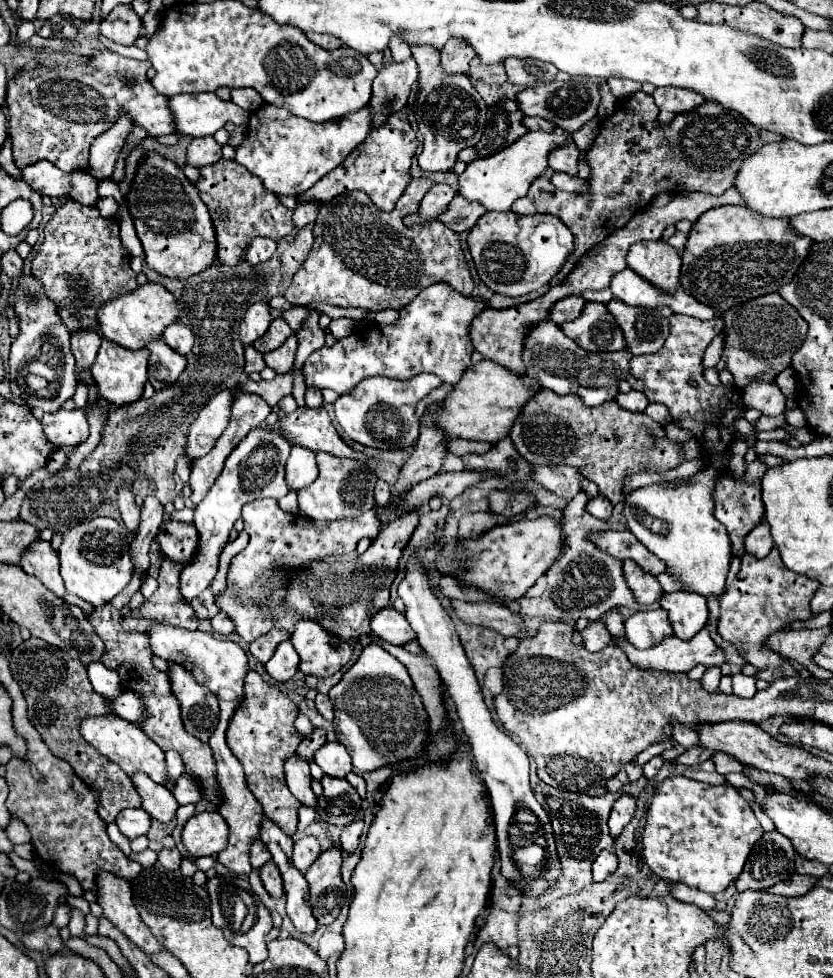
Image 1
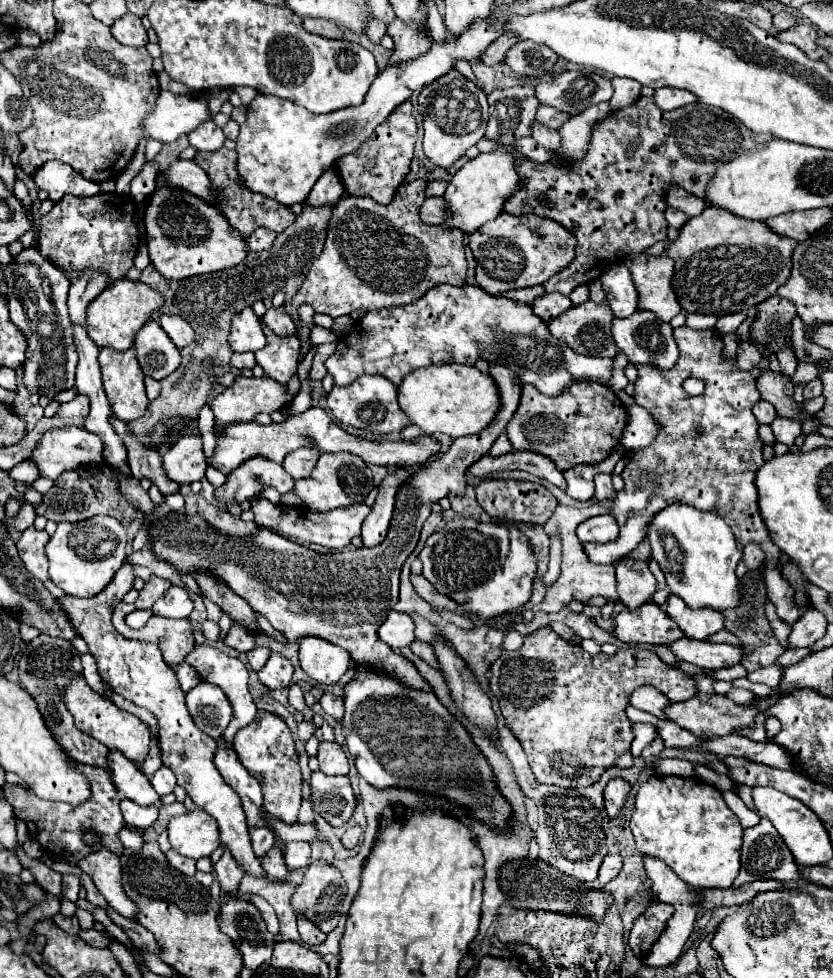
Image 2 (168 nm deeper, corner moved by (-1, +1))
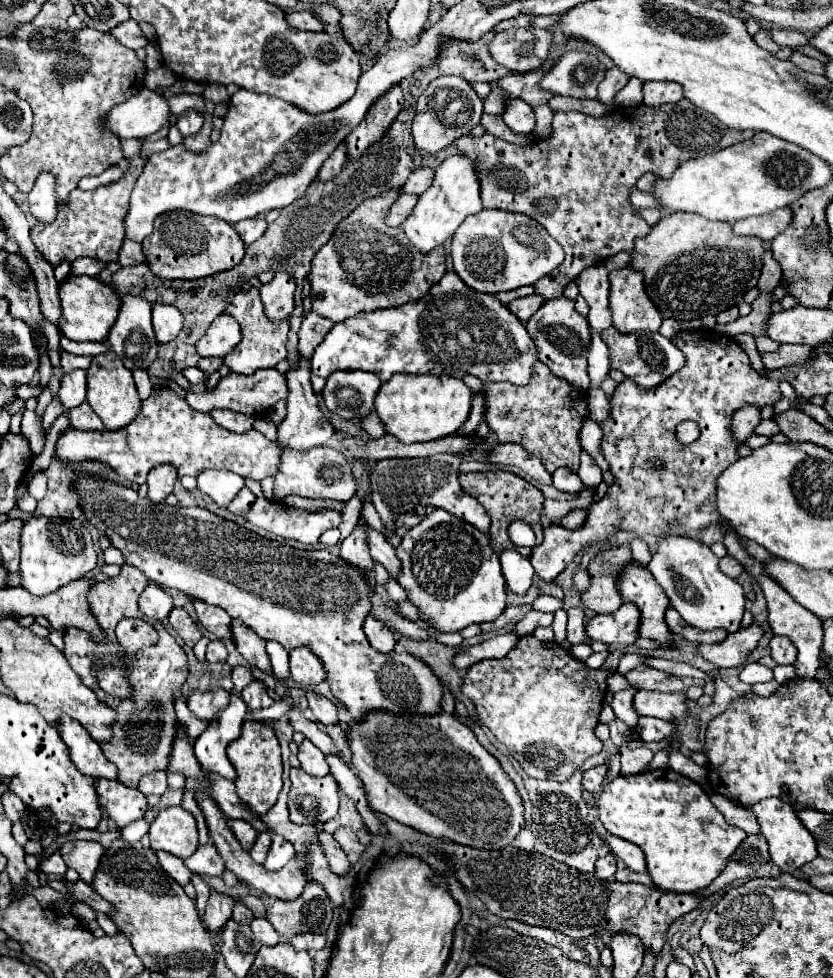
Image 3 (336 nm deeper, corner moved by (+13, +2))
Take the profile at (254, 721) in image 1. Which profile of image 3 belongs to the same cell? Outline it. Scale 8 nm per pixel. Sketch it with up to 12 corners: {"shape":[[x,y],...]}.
{"shape":[[246,721],[228,759],[236,793],[264,815],[282,789],[280,745],[266,723]]}

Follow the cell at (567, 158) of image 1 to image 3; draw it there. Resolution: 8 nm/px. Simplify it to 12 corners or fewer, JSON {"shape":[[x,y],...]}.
{"shape":[[506,93],[502,119],[514,133],[534,129],[528,103]]}

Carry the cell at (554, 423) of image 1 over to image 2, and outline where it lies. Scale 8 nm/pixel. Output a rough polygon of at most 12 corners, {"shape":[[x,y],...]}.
{"shape":[[522,384],[506,434],[560,470],[600,464],[628,414],[604,384]]}

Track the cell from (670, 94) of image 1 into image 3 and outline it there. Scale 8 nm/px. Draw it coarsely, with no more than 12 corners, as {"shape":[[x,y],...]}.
{"shape":[[646,81],[644,105],[678,103],[682,87],[672,81]]}

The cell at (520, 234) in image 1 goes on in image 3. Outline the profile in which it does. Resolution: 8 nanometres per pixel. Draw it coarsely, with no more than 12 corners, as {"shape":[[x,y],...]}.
{"shape":[[482,209],[452,237],[480,293],[534,285],[564,259],[522,213]]}

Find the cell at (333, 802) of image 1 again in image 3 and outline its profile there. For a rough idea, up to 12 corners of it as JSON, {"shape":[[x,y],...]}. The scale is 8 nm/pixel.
{"shape":[[290,769],[290,821],[320,825],[338,813],[338,783]]}

